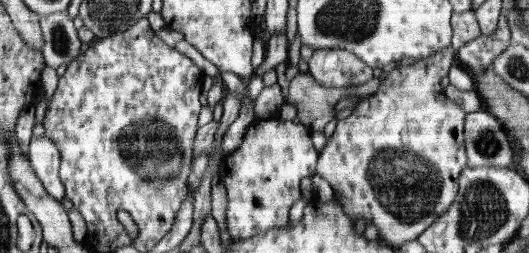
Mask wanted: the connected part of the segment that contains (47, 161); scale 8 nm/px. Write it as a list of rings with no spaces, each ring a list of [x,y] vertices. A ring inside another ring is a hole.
[[[45,135],[33,136],[27,155],[46,192],[59,201],[65,198],[65,188],[59,176],[61,156],[54,141]]]

